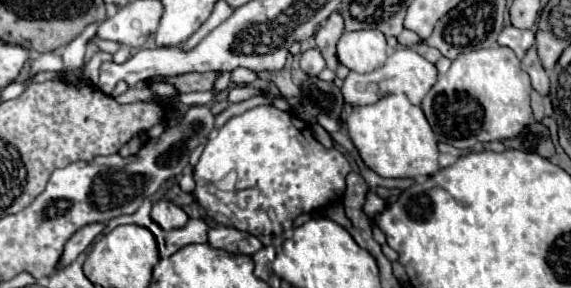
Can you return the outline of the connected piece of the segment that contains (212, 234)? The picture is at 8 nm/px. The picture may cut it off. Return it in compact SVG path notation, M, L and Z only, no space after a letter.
M220 224L209 229L207 245L235 255L253 255L263 247L263 243L255 235L239 231L235 227L223 227Z

